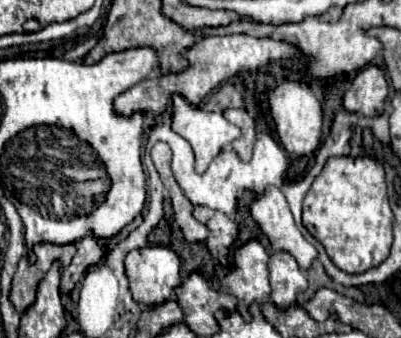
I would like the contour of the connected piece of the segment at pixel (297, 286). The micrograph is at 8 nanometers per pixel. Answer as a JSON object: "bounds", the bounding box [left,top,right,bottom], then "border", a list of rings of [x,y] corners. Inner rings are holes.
{"bounds":[269,252,307,310],"border":[[[275,252],[269,258],[271,300],[279,310],[295,304],[297,294],[307,288],[307,278],[299,270],[295,258],[287,252]]]}

